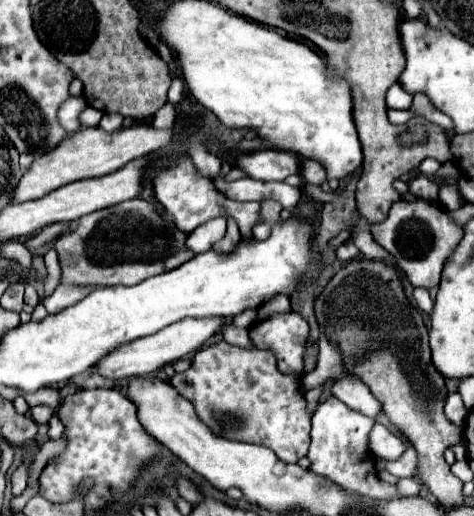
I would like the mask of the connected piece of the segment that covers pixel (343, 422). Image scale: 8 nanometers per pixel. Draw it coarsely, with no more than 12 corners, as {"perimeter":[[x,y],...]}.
{"perimeter":[[336,397],[312,415],[310,471],[368,499],[400,497],[376,477],[374,421]]}

